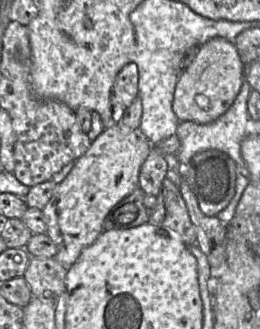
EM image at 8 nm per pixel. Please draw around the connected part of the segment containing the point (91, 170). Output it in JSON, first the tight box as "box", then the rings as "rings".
{"box":[42,124,180,267],"rings":[[[113,124],[104,129],[85,154],[75,161],[72,170],[57,184],[42,210],[47,223],[46,234],[57,246],[54,258],[58,262],[70,267],[82,250],[95,242],[104,231],[104,220],[109,211],[139,187],[140,168],[153,147],[163,154],[175,154],[180,142],[176,134],[173,134],[152,145],[139,130]]]}

